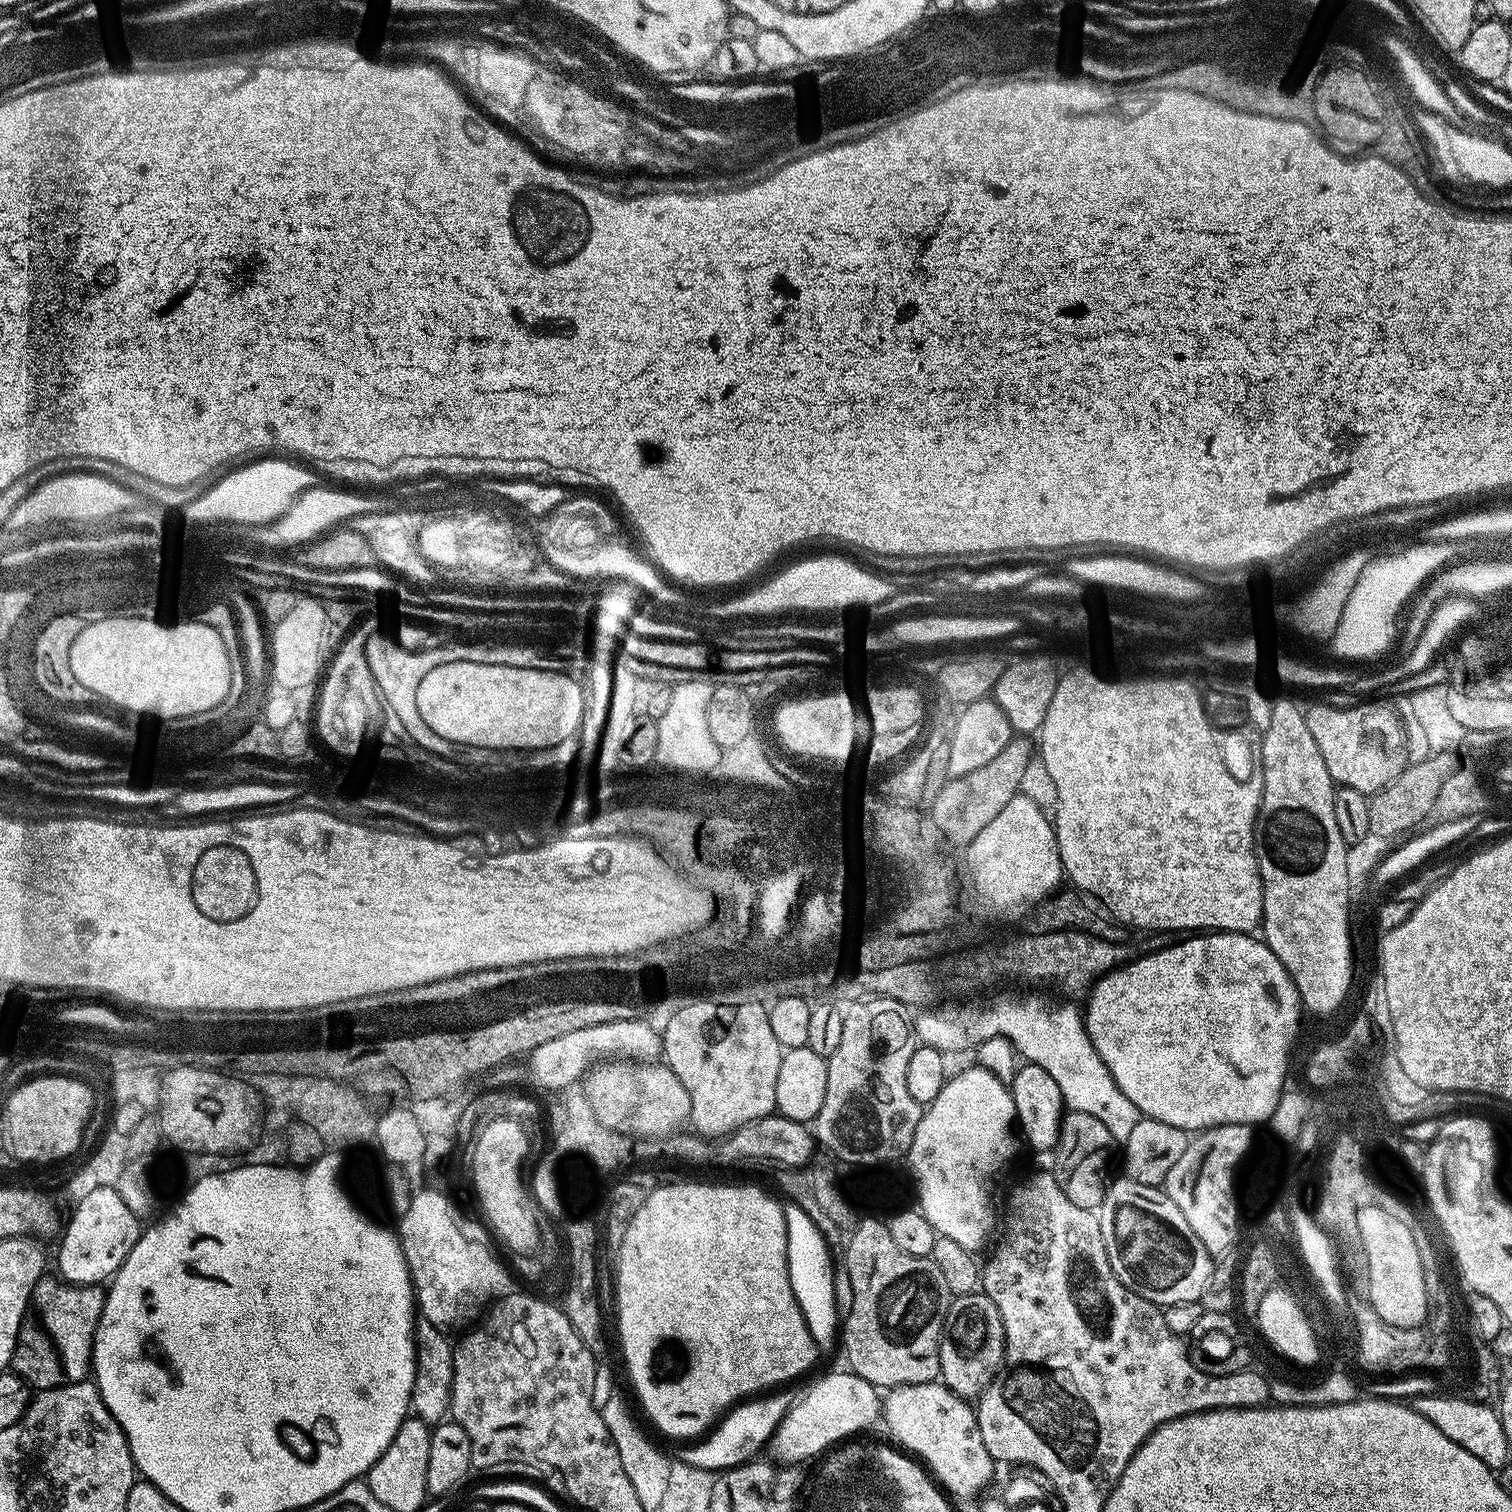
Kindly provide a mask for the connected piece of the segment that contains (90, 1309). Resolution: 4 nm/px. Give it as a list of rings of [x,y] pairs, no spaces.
[[[56,1278],[48,1279],[40,1279],[28,1299],[28,1311],[20,1324],[11,1362],[14,1371],[36,1390],[89,1379],[92,1339],[106,1295],[103,1287],[94,1284],[69,1284]]]

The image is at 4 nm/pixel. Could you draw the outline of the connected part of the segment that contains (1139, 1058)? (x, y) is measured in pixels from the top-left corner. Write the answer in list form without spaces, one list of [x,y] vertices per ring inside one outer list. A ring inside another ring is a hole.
[[[1217,932],[1215,935],[1192,934],[1181,940],[1184,940],[1181,944],[1148,952],[1137,960],[1129,959],[1095,981],[1090,988],[1092,997],[1088,1000],[1088,1012],[1086,1008],[1082,1016],[1084,1029],[1088,1032],[1090,1042],[1094,1042],[1094,1050],[1098,1050],[1098,1058],[1106,1062],[1106,1070],[1110,1070],[1114,1082],[1118,1082],[1118,1090],[1122,1090],[1122,1094],[1134,1102],[1141,1117],[1166,1122],[1166,1126],[1178,1126],[1189,1134],[1199,1133],[1205,1128],[1216,1128],[1220,1124],[1260,1126],[1260,1123],[1268,1122],[1274,1114],[1280,1095],[1286,1088],[1284,1079],[1290,1074],[1290,1064],[1280,1064],[1280,1056],[1276,1056],[1276,1064],[1272,1064],[1272,1048],[1264,1048],[1264,1012],[1272,1012],[1272,1008],[1264,1004],[1264,992],[1280,992],[1280,996],[1292,996],[1292,979],[1263,939],[1255,935]]]

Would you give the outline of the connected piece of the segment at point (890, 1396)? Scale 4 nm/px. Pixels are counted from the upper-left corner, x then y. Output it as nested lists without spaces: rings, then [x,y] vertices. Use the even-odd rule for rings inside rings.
[[[944,1383],[907,1384],[906,1386],[887,1389],[882,1396],[882,1424],[888,1427],[889,1434],[897,1440],[895,1443],[905,1453],[923,1461],[927,1471],[953,1497],[955,1497],[954,1495],[976,1496],[991,1482],[994,1461],[990,1450],[986,1450],[986,1442],[982,1442],[982,1430],[978,1430],[976,1409],[965,1397],[950,1391]]]

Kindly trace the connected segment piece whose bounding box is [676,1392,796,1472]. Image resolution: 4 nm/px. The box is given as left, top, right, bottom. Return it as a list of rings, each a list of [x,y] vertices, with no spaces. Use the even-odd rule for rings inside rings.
[[[788,1392],[778,1393],[773,1393],[774,1396],[764,1399],[763,1402],[758,1398],[755,1399],[758,1400],[756,1402],[748,1400],[733,1407],[704,1438],[706,1439],[704,1442],[698,1446],[680,1448],[676,1454],[677,1461],[683,1462],[685,1458],[704,1460],[704,1464],[708,1464],[708,1471],[713,1472],[720,1472],[751,1461],[757,1455],[755,1453],[771,1441],[777,1426],[795,1403],[795,1395],[792,1396]]]

